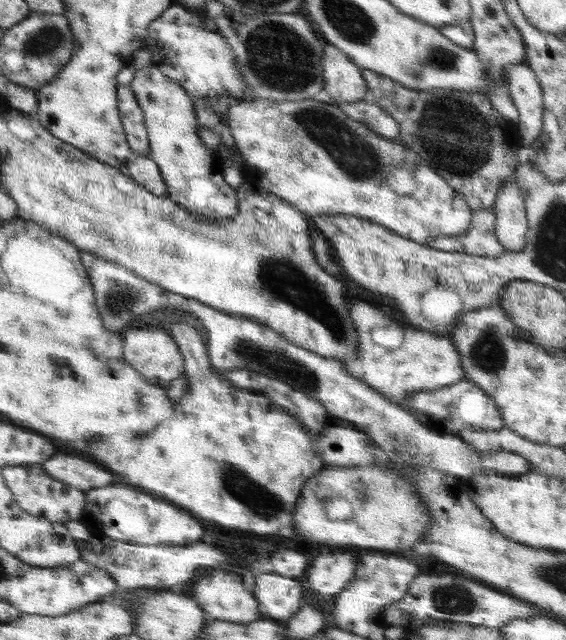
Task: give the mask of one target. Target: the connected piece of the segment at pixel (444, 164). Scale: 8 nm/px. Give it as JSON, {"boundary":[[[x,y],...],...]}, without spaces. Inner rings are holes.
{"boundary":[[[363,69],[361,72],[368,90],[365,101],[375,102],[398,122],[400,133],[397,141],[417,153],[437,174],[440,174],[448,185],[465,198],[470,209],[492,210],[500,185],[503,185],[504,181],[516,179],[517,169],[520,166],[517,151],[522,146],[519,124],[501,116],[492,107],[487,95],[482,93],[439,88],[428,91],[414,90],[372,70]]]}

